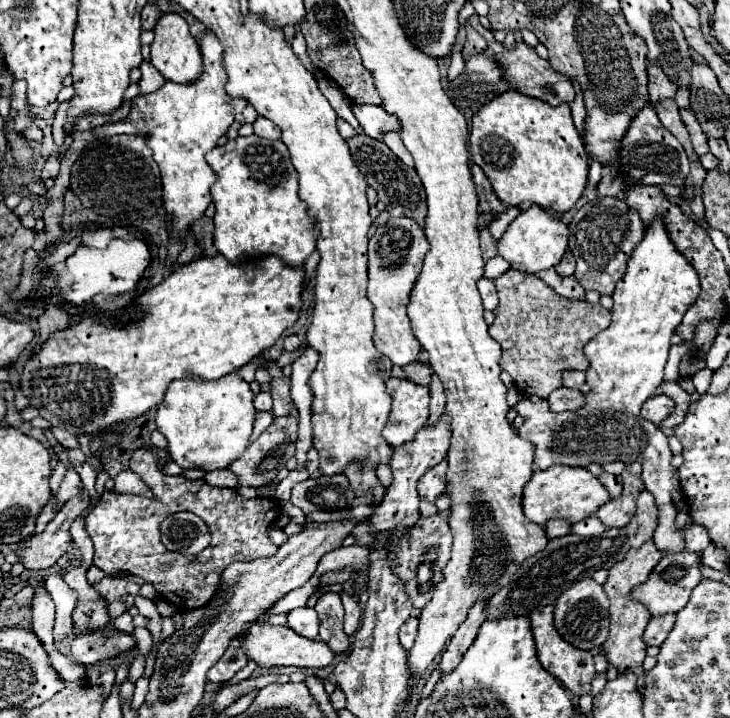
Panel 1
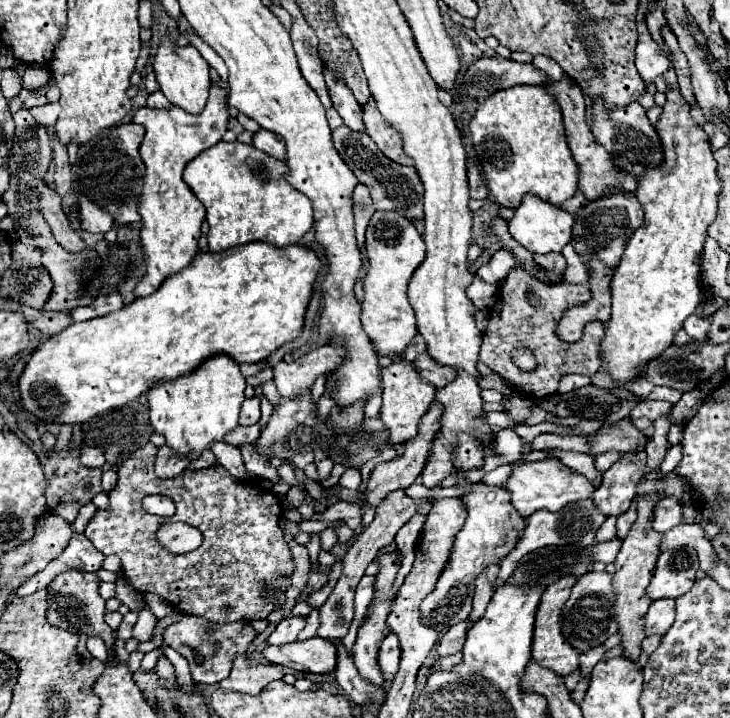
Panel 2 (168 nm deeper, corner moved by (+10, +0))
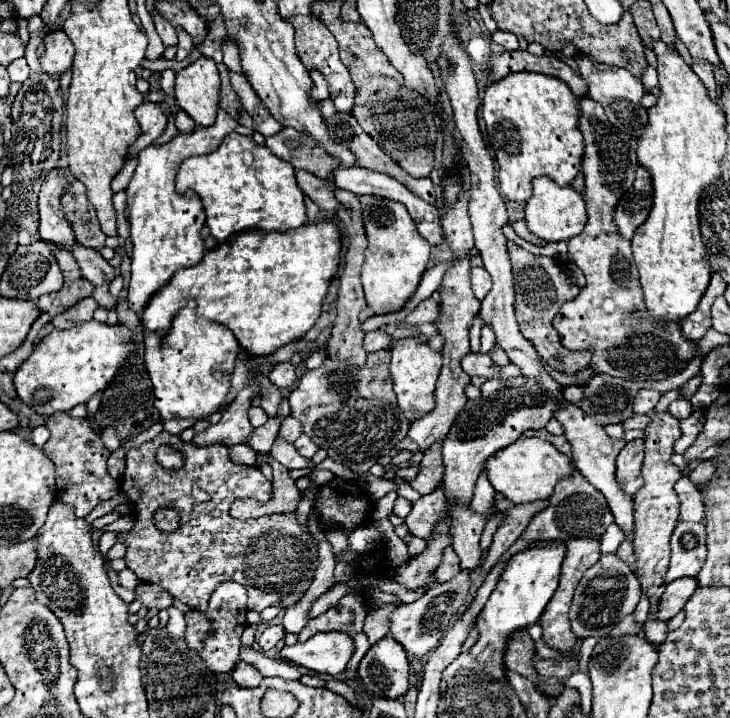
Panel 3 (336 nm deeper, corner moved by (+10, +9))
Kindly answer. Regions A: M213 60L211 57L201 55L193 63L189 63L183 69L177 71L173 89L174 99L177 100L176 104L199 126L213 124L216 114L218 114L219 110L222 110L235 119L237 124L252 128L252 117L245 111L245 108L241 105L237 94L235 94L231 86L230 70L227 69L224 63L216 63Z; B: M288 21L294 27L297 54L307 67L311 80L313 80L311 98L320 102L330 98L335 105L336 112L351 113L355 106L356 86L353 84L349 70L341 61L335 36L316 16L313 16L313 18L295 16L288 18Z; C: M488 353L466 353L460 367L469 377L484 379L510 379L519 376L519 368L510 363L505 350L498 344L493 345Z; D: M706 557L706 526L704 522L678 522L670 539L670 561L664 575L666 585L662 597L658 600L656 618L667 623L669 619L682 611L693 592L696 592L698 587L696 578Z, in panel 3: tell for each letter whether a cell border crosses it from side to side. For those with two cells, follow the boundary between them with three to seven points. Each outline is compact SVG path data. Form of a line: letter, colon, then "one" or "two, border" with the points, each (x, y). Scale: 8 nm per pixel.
A: two, border (218, 63), (219, 86), (219, 109)
B: two, border (308, 70), (314, 67), (322, 74), (329, 87), (329, 97)
C: two, border (487, 354), (495, 364), (506, 365), (509, 361)
D: two, border (695, 578), (684, 576), (666, 583)

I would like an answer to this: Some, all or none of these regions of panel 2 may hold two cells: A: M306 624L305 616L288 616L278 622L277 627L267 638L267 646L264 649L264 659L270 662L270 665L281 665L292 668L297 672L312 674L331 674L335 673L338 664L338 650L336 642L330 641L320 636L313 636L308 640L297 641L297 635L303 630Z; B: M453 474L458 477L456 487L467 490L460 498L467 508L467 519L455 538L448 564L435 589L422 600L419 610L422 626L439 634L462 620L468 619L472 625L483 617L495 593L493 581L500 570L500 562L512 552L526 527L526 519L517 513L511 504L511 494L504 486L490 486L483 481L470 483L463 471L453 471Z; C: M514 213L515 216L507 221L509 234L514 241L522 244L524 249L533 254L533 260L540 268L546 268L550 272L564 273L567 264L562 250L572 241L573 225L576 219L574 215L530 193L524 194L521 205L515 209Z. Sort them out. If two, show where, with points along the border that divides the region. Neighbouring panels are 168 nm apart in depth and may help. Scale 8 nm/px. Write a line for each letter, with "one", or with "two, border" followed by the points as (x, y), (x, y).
A: two, border (296, 641), (278, 645), (268, 644)
B: two, border (499, 564), (491, 563), (474, 580), (474, 591), (468, 618)
C: two, border (561, 253), (547, 253), (533, 254)

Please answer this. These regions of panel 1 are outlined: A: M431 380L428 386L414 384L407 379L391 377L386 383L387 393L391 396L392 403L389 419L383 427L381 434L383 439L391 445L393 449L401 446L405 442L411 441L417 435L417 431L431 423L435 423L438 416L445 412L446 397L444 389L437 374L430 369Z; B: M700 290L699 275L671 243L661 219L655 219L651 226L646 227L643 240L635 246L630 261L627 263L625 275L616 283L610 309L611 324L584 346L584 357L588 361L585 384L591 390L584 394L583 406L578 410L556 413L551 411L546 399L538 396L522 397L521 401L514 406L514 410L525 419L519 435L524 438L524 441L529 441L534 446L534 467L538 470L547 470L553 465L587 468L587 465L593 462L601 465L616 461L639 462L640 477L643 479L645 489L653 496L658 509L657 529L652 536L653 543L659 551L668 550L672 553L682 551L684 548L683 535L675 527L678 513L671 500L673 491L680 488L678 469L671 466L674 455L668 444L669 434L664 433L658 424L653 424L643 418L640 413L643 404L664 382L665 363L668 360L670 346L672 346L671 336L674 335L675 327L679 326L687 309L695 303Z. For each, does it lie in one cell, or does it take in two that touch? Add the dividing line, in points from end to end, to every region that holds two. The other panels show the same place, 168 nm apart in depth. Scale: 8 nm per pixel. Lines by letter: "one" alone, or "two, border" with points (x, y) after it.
A: two, border (428, 386), (428, 405), (427, 424)
B: one

